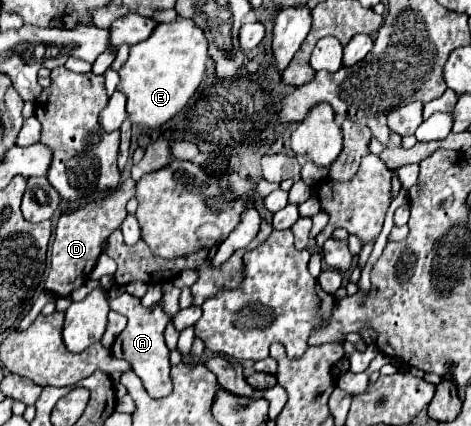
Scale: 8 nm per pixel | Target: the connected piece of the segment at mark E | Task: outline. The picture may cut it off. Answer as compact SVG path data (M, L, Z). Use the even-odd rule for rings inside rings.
M179 17L173 23L159 23L153 35L147 41L137 43L129 49L129 59L121 67L121 83L111 97L109 105L101 111L99 123L101 127L111 133L119 131L121 123L129 119L141 127L161 127L169 119L173 119L179 111L187 107L191 97L195 95L197 87L203 81L205 65L209 61L207 55L207 41L201 29L195 27L191 19ZM125 97L127 97L127 111L125 111Z

